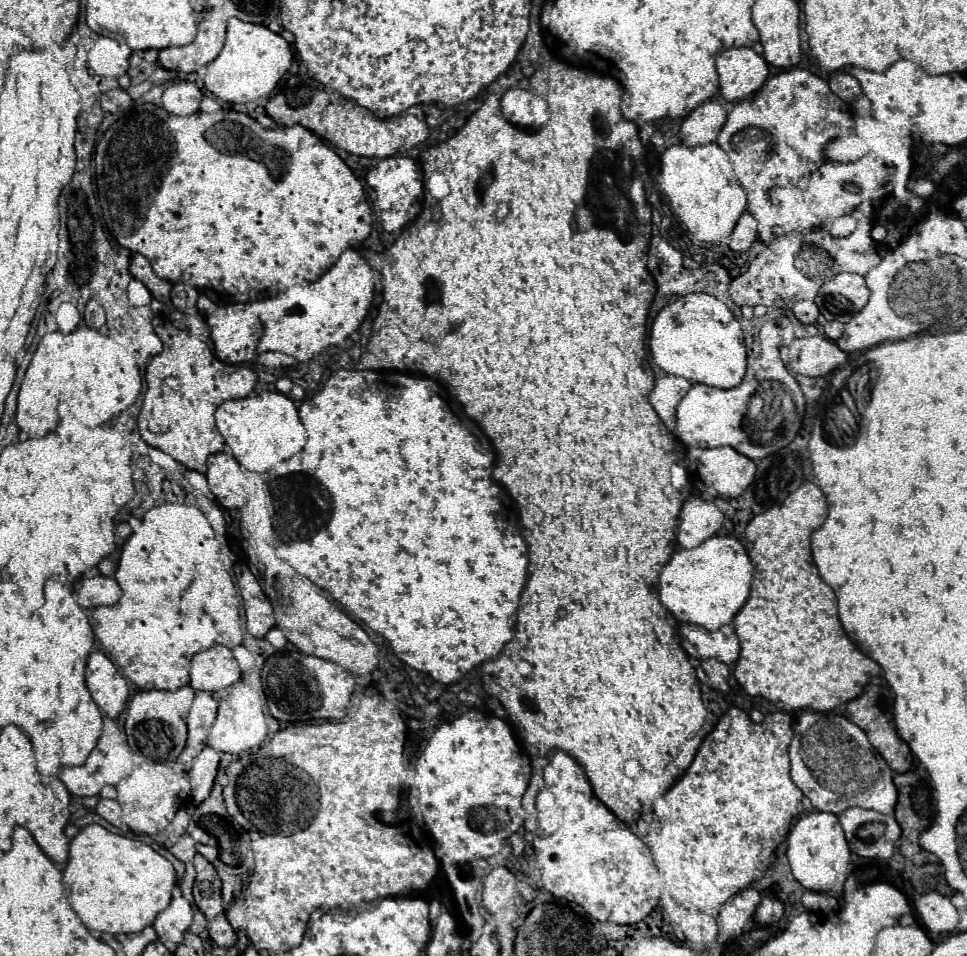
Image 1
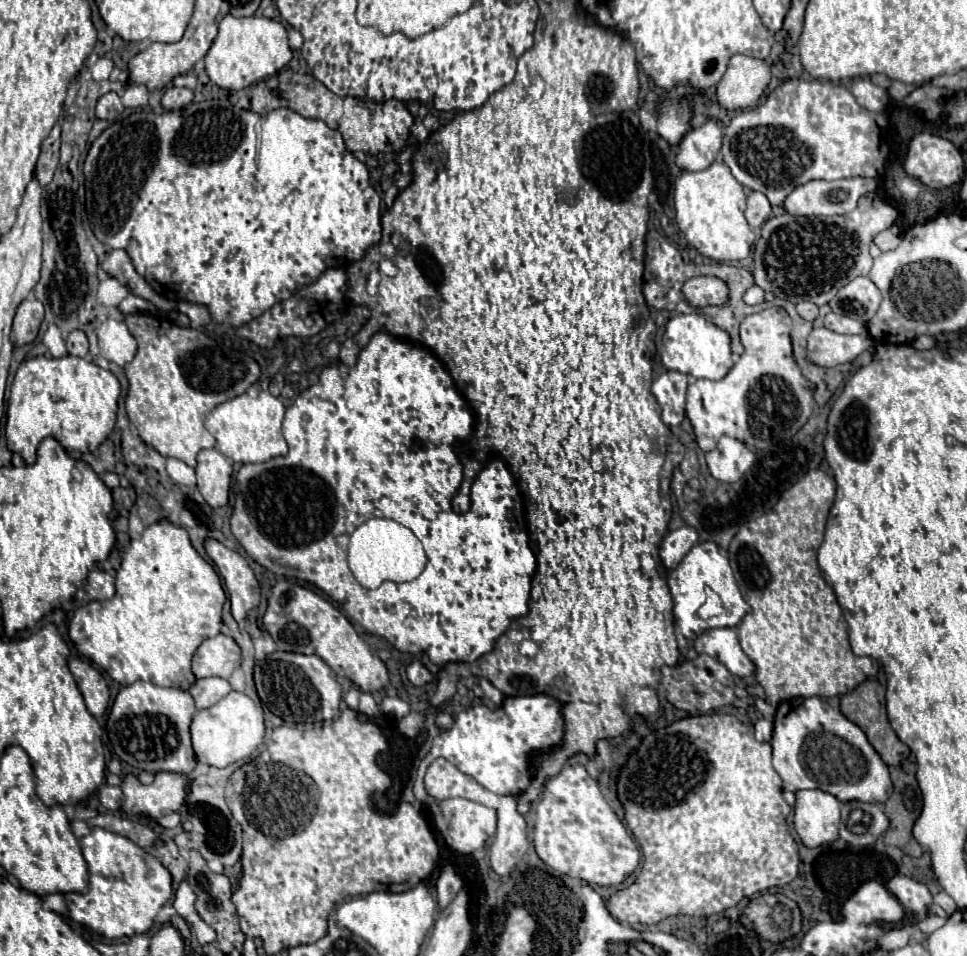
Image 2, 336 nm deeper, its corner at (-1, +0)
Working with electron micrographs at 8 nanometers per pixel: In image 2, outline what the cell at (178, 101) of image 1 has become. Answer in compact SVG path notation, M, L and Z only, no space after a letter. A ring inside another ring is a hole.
M168 86L164 96L162 96L162 106L166 110L180 110L184 106L188 106L194 98L194 92L188 88L176 88L176 86Z

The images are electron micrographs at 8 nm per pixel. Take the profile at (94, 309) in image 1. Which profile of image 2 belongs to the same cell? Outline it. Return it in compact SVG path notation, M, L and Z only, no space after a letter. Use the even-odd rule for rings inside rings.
M74 330L68 334L66 338L66 348L68 348L68 354L72 356L88 356L88 338L82 330Z

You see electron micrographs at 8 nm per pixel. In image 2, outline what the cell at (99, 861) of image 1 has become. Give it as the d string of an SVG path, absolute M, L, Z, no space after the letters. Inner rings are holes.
M92 828L88 836L80 840L82 854L88 862L88 890L86 892L68 892L66 904L70 910L72 920L92 928L98 934L104 934L108 938L122 938L122 936L134 936L134 934L146 934L150 932L154 924L154 916L158 910L170 900L172 896L172 874L156 860L154 856L148 856L138 844L132 844L132 840L114 834L104 828Z

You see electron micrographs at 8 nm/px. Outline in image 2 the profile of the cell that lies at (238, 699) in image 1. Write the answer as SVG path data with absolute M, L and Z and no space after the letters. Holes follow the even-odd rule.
M230 692L218 704L194 714L192 726L192 746L198 762L216 768L226 768L228 764L250 756L264 740L264 714L246 694Z

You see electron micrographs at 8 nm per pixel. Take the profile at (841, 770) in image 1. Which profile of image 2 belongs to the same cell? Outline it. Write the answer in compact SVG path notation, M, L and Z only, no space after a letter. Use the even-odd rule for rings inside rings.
M796 698L778 706L772 734L774 768L784 782L784 790L824 790L840 802L862 800L884 804L892 790L888 766L866 740L866 734L828 702Z

